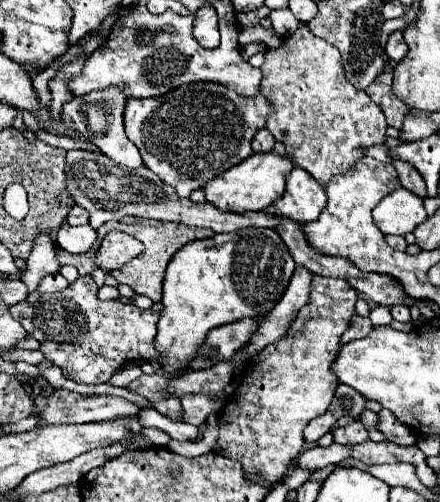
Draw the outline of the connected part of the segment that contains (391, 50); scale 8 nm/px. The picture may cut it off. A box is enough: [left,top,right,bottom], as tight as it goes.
[386,30,408,62]

